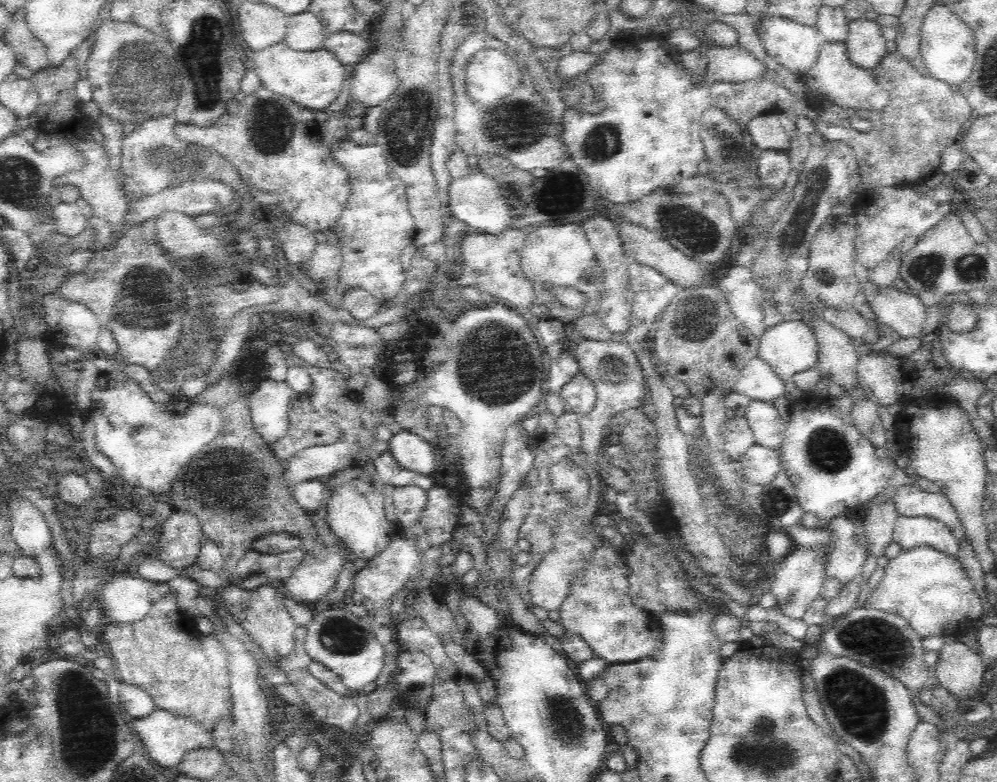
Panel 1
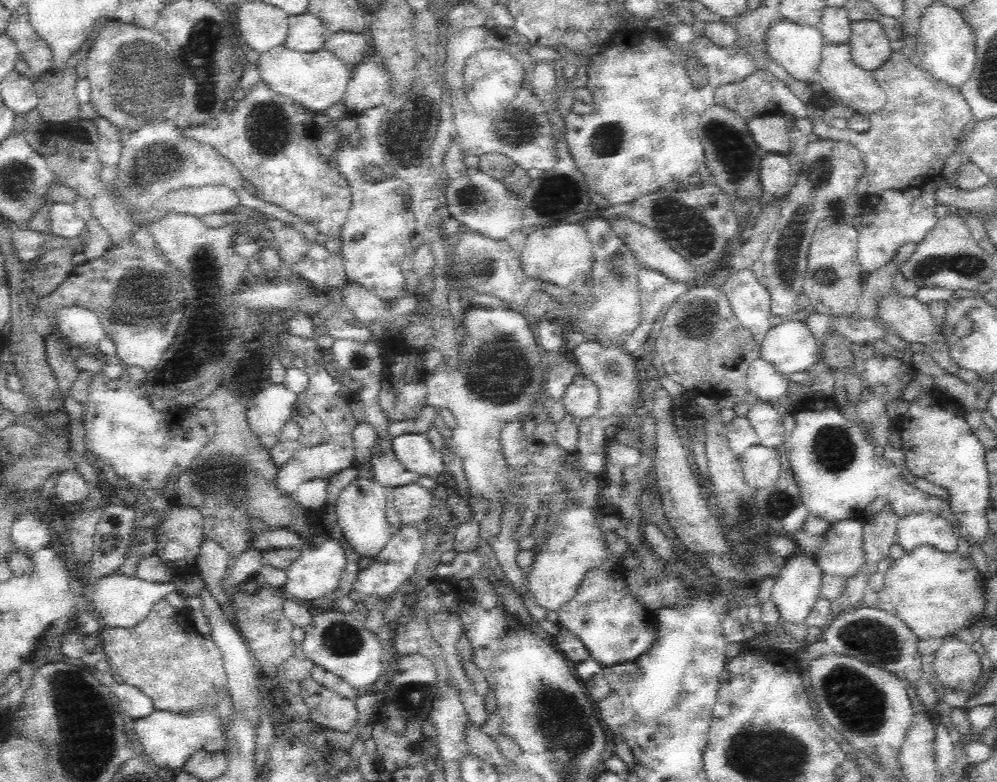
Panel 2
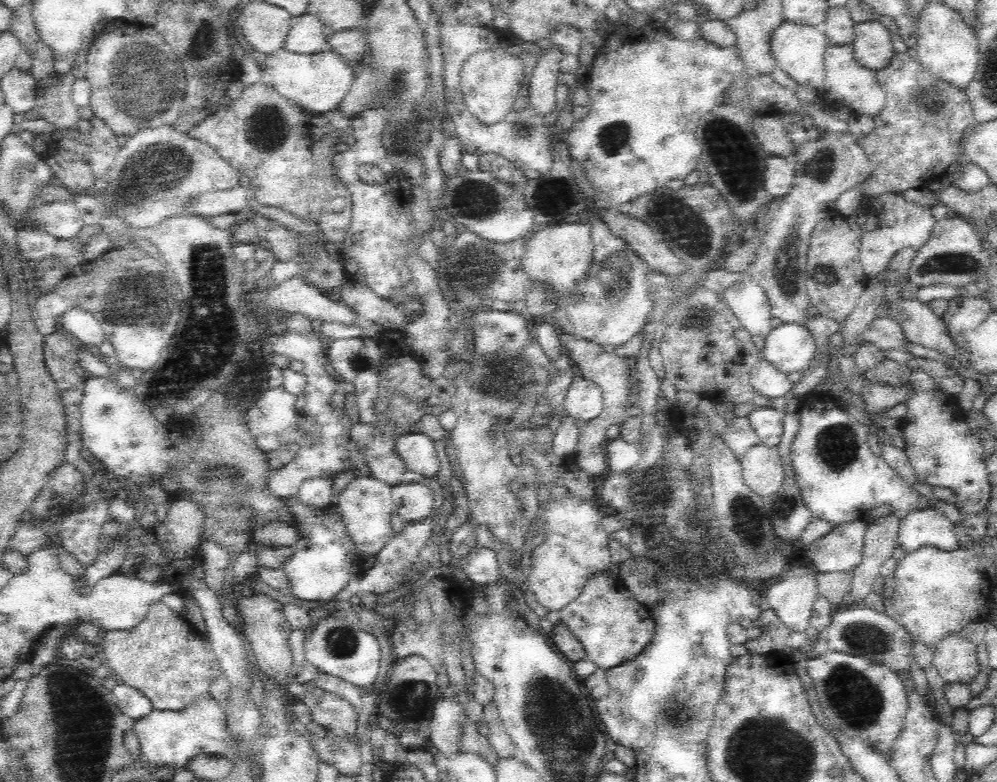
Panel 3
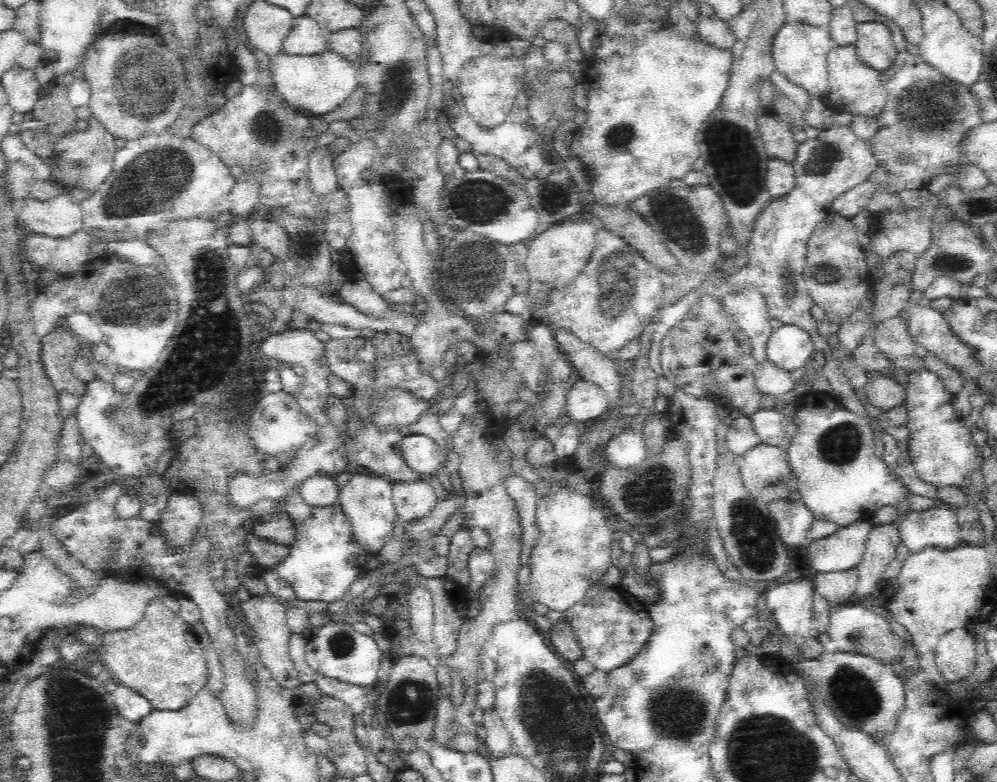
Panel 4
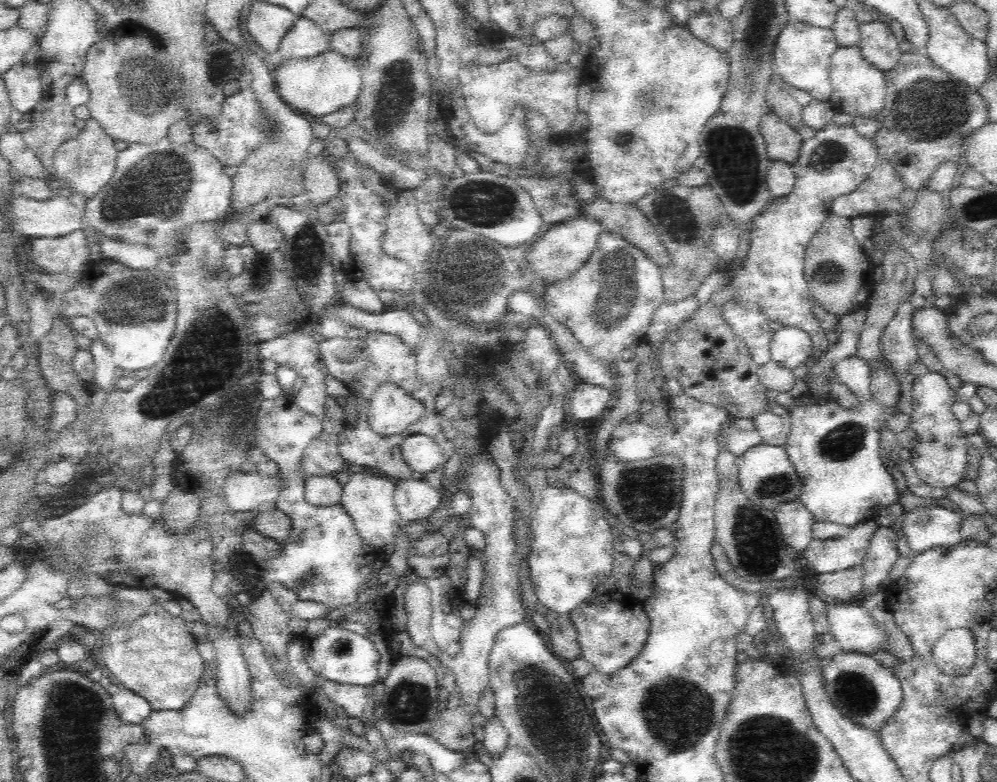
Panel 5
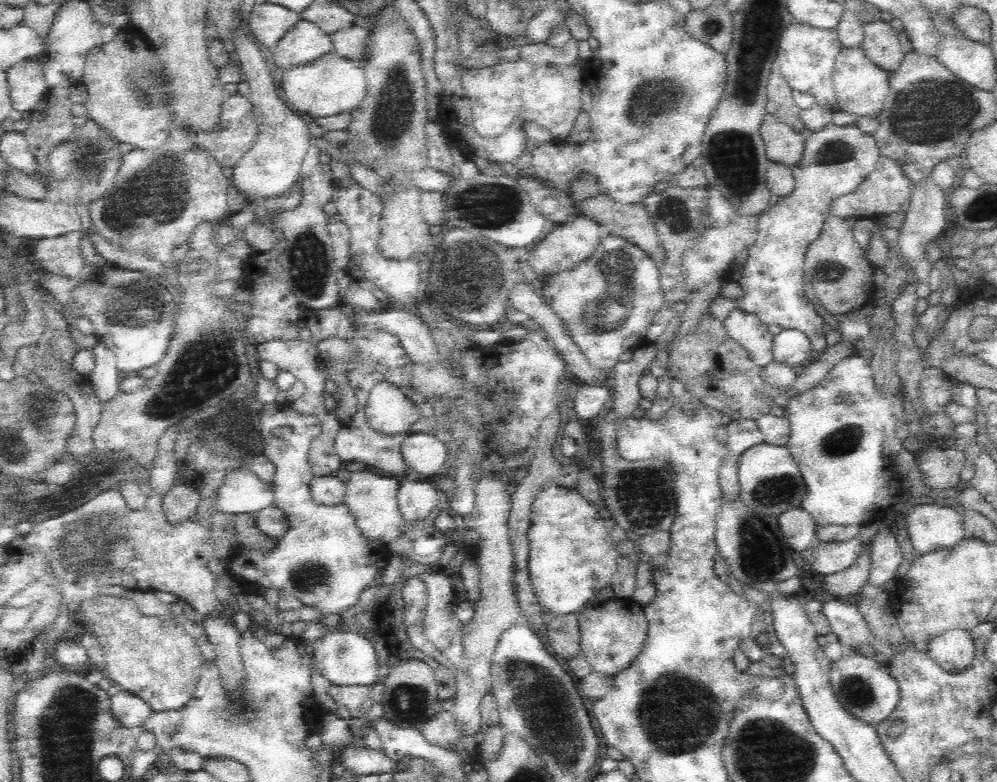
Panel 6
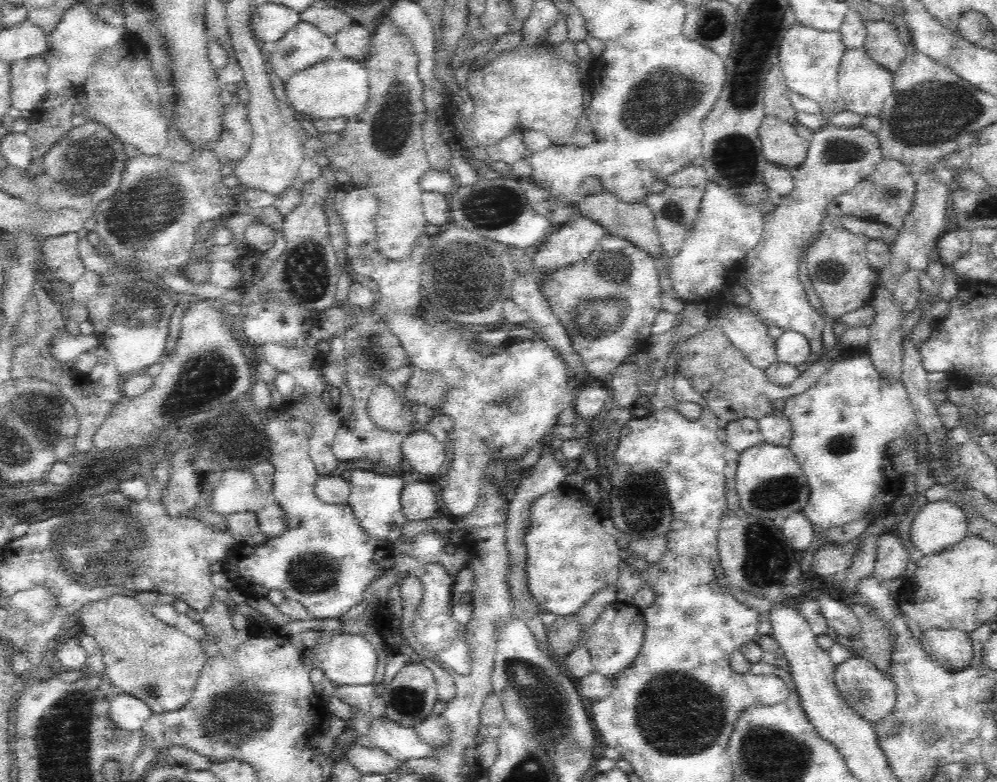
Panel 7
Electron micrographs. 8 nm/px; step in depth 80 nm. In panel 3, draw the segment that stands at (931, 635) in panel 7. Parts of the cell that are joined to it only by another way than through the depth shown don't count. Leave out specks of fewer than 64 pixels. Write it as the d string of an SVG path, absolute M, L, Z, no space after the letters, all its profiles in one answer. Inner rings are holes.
M952 633L936 645L931 664L946 684L970 684L981 669L979 653L977 646L962 633Z

